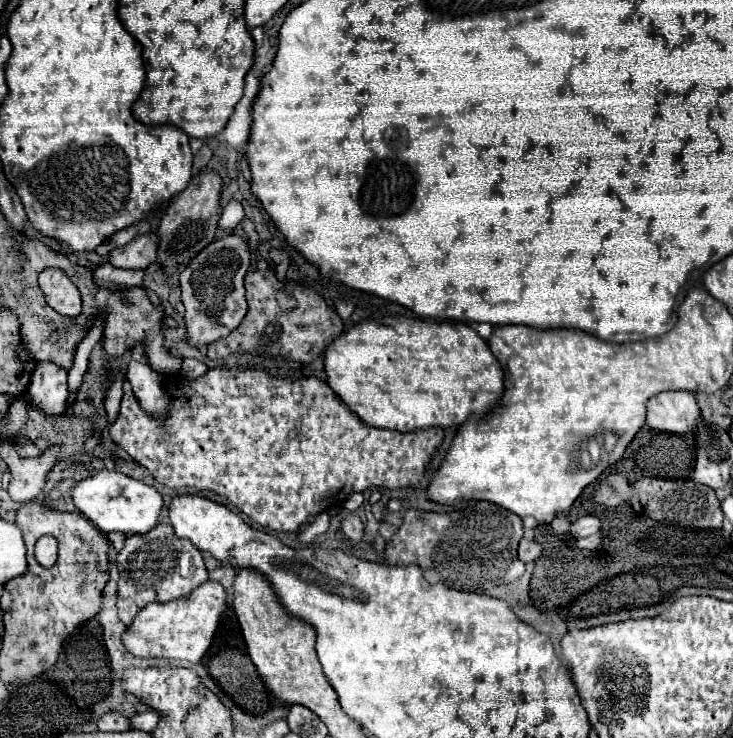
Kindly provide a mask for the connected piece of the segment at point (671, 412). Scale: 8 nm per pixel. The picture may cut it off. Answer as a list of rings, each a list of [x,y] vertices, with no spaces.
[[[659,392],[647,400],[647,426],[653,430],[675,430],[679,434],[693,430],[701,420],[697,400],[691,392]]]

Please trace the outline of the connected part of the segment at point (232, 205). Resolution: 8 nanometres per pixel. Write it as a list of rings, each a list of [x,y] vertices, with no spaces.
[[[231,198],[229,202],[227,202],[227,206],[223,208],[223,214],[221,214],[221,228],[235,228],[239,222],[241,222],[241,218],[245,216],[245,212],[243,212],[243,204],[239,202],[239,200],[235,200],[235,198]]]

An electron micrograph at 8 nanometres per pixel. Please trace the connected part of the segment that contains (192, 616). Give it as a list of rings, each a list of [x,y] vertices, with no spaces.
[[[205,582],[185,598],[177,598],[165,604],[153,602],[141,608],[133,624],[127,626],[127,630],[123,632],[121,642],[125,650],[129,650],[133,656],[139,658],[159,656],[185,662],[201,662],[203,654],[209,650],[213,642],[213,634],[219,626],[219,618],[225,608],[227,604],[223,586],[219,582]]]

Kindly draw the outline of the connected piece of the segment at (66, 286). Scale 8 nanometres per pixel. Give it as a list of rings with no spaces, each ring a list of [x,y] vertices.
[[[47,268],[39,274],[39,288],[45,294],[45,302],[61,316],[67,318],[77,318],[81,314],[81,294],[77,290],[77,286],[69,280],[69,276],[65,272],[61,272],[59,268]]]

